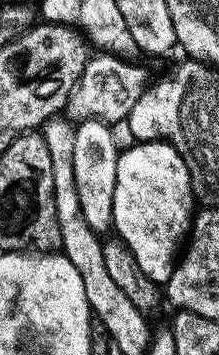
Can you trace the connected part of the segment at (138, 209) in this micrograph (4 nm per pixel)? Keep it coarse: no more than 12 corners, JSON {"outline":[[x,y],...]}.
{"outline":[[170,143],[121,149],[112,224],[157,284],[194,217]]}

